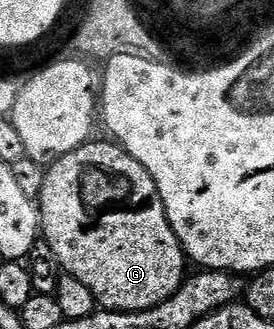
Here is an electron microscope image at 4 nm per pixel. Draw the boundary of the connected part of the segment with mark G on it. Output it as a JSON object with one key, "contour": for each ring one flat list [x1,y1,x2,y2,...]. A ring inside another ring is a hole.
{"contour":[[90,139,75,151,58,157,56,161,45,169,45,178,43,179,43,187,39,198,40,236,43,238,44,244,49,246,53,253,53,260,57,262,58,266,68,276,79,279,79,283,85,284,87,291,91,291,91,295,95,295,97,304,102,310,111,313,141,313,144,309,153,309,156,305,162,305,169,297,176,295,187,277,187,272,185,273,187,258,185,252,181,250,181,244,171,227,171,223,167,219,165,208,163,207,163,199,155,187,155,179,151,179,151,175,147,175,143,163,135,160,127,150,121,148,120,145,112,140,104,140,96,141,96,139]]}

